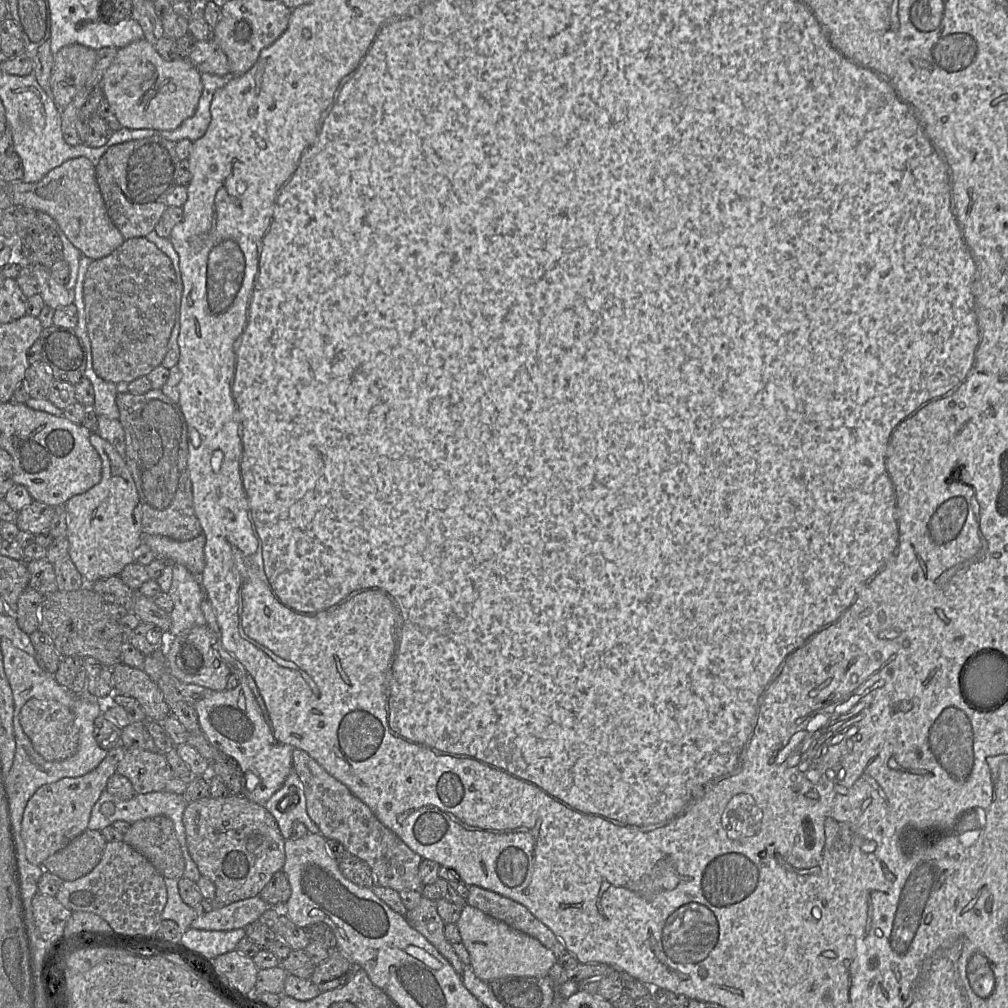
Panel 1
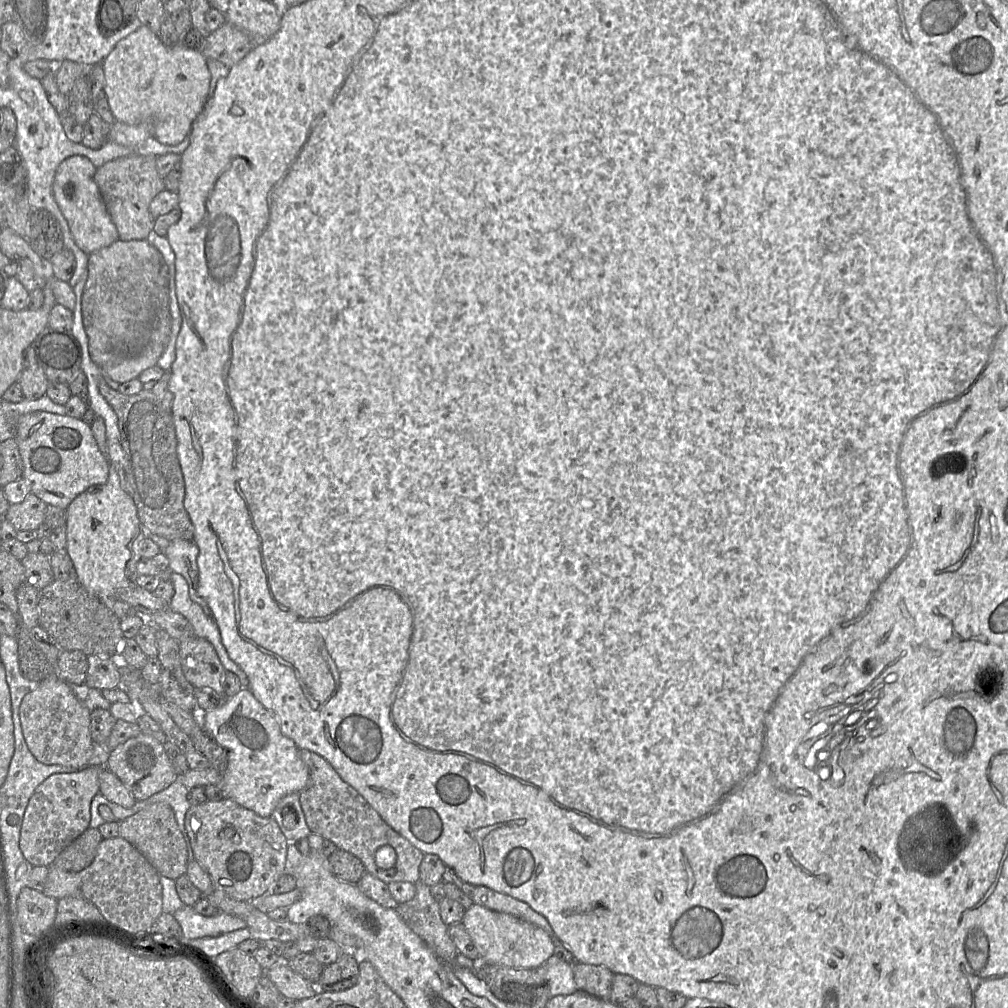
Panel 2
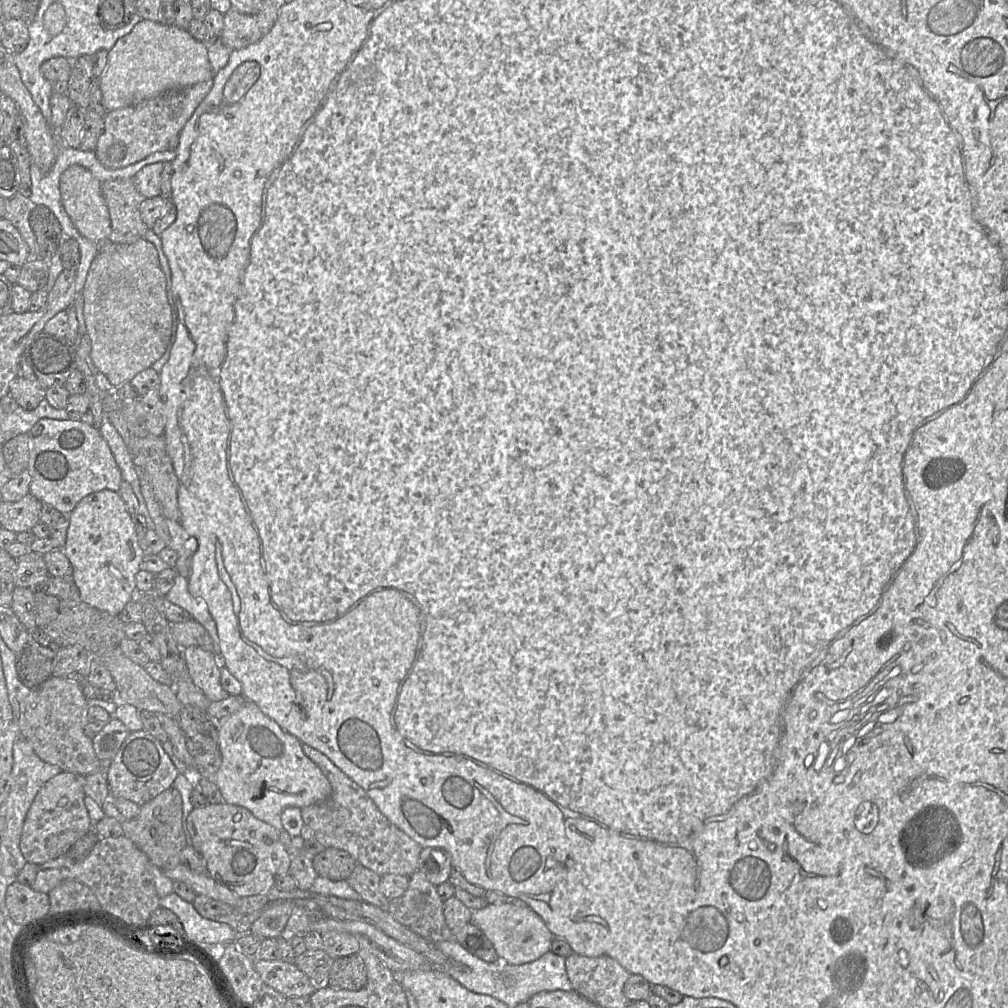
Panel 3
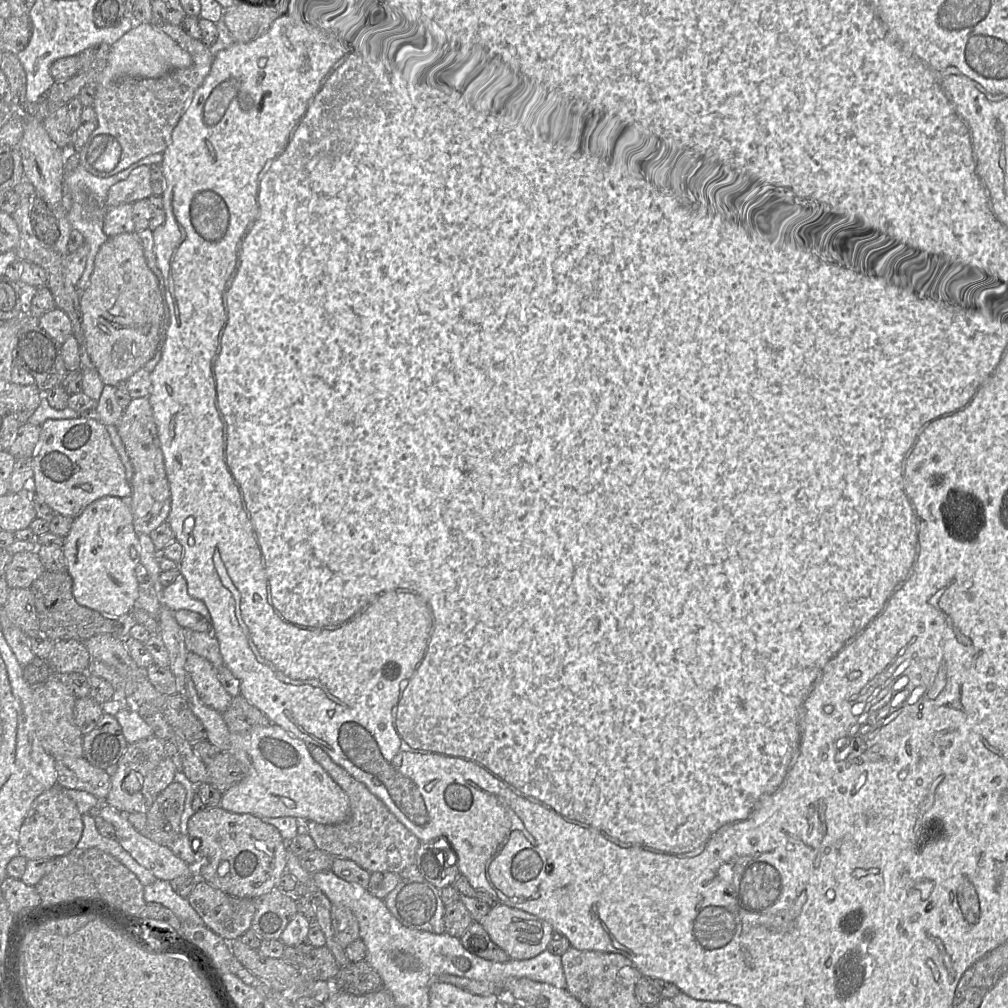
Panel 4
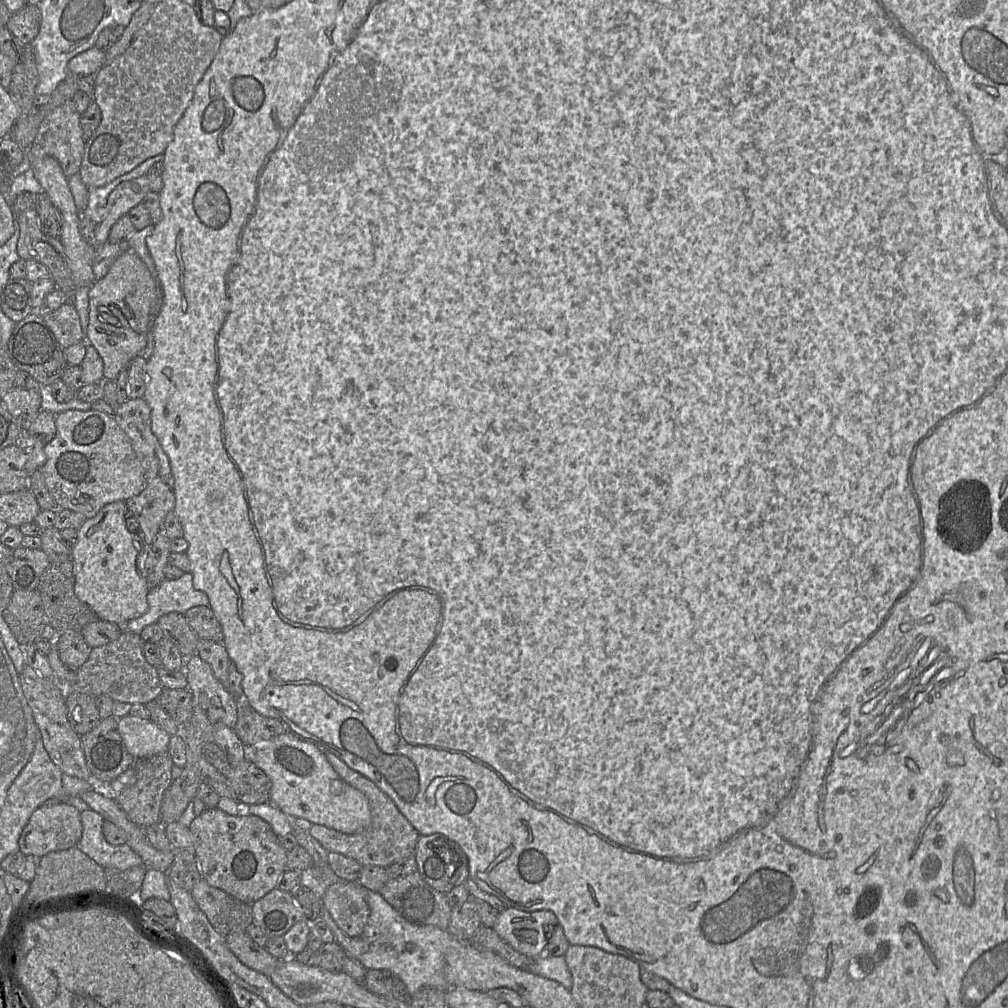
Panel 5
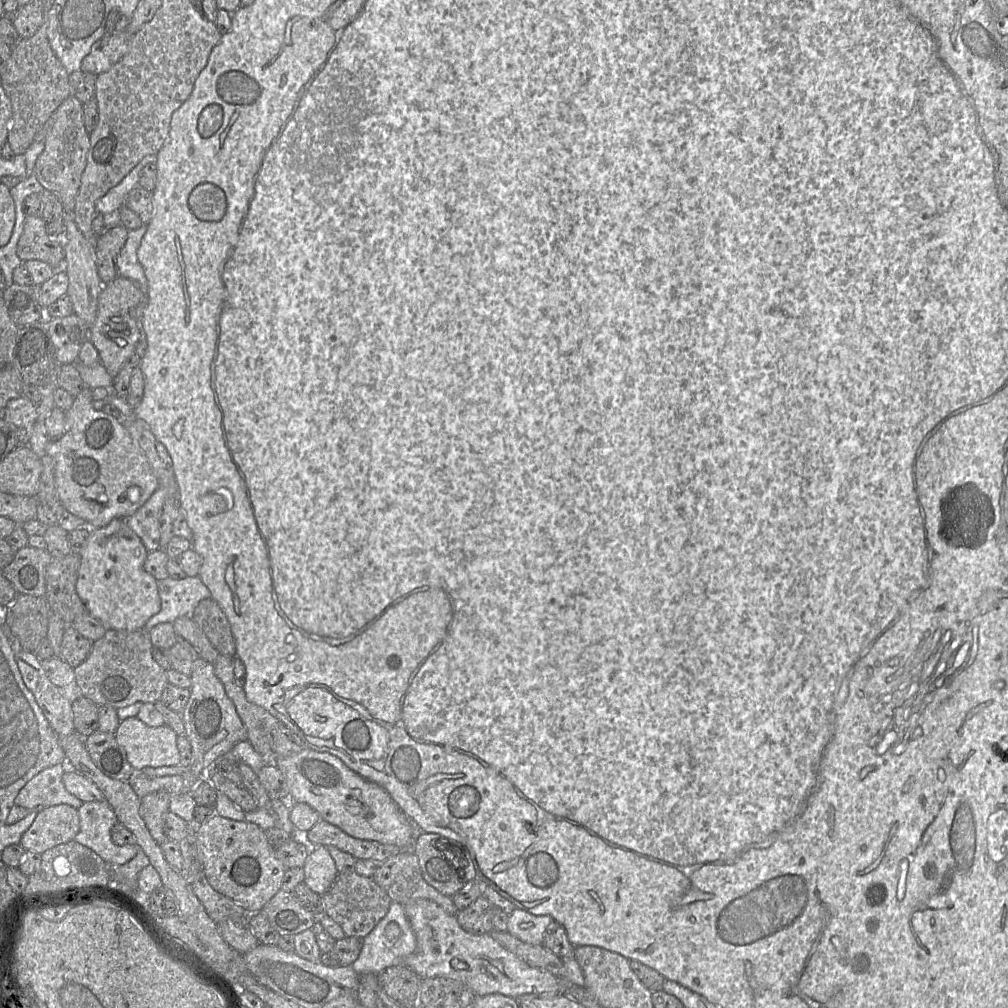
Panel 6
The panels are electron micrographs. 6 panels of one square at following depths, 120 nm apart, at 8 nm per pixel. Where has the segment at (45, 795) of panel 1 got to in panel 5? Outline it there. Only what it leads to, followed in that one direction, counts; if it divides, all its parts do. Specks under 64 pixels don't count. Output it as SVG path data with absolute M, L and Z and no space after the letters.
M47 800L37 808L19 838L19 849L25 855L42 857L47 853L76 846L82 835L80 811L73 805L61 800Z

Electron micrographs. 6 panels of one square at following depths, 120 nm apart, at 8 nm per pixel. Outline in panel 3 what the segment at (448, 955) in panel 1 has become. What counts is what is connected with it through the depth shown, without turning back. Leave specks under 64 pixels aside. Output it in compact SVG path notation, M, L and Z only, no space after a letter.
M416 870L409 876L409 885L405 893L389 901L387 911L402 925L430 942L438 943L453 938L453 931L447 926L443 913L443 900L426 876Z

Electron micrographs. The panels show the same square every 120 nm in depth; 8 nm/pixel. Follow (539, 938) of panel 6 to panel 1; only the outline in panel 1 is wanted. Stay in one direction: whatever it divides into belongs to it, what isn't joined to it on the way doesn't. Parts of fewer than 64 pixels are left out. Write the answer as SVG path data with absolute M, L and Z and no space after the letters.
M464 905L456 925L470 956L469 966L486 983L508 976L546 977L558 961L555 954L534 937L515 930L471 905Z

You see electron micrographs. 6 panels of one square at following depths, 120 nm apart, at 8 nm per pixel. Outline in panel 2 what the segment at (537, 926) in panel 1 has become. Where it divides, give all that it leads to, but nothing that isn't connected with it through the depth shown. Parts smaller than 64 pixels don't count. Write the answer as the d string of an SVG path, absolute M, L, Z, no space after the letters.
M476 886L474 888L472 900L474 904L484 906L497 912L511 914L528 923L536 925L553 937L553 929L548 920L521 900L485 886Z

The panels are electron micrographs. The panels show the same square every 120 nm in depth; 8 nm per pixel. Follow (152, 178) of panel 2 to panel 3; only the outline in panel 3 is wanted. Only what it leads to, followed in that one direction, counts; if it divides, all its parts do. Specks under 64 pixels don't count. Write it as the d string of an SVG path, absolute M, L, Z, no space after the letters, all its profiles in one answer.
M132 178L104 181L100 187L111 221L108 241L130 244L144 239L148 228L141 219L140 205L146 198L135 188Z

